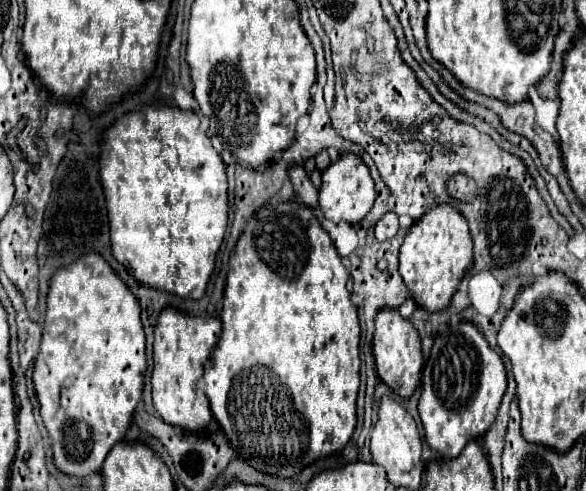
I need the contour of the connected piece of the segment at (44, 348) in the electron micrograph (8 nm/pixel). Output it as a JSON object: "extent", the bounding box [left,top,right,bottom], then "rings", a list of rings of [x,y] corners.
{"extent":[34,255,146,475],"rings":[[[86,255],[82,257],[78,263],[74,265],[66,265],[60,267],[52,279],[50,279],[50,287],[48,287],[48,303],[46,303],[46,331],[42,331],[42,343],[40,343],[40,353],[34,361],[34,389],[36,389],[36,397],[40,401],[40,417],[44,421],[44,427],[50,435],[52,441],[52,451],[54,451],[54,463],[56,467],[66,473],[66,475],[90,475],[90,473],[98,473],[108,451],[112,449],[112,445],[116,445],[118,441],[122,441],[132,413],[142,397],[142,387],[144,387],[144,373],[146,373],[146,345],[144,345],[144,331],[142,331],[142,319],[140,319],[140,303],[138,299],[132,295],[132,291],[128,289],[128,285],[116,275],[116,271],[98,255]]]}

